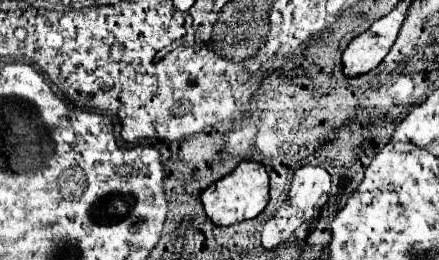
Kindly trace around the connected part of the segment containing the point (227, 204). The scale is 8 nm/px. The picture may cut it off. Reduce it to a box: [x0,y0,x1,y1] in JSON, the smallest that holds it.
[201,161,269,227]

